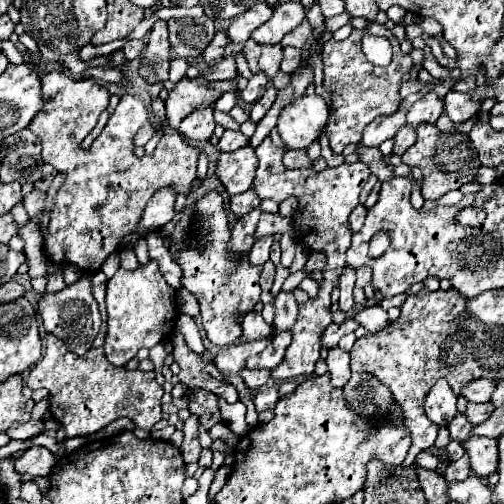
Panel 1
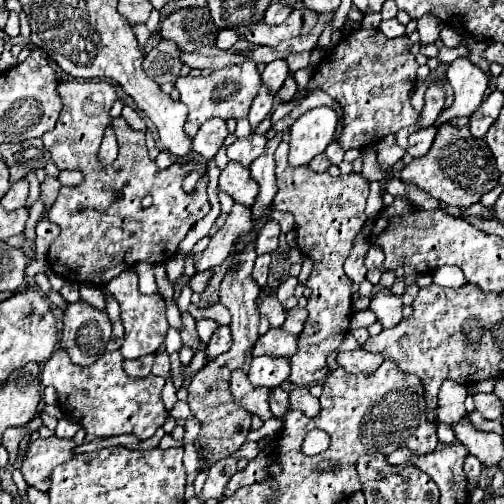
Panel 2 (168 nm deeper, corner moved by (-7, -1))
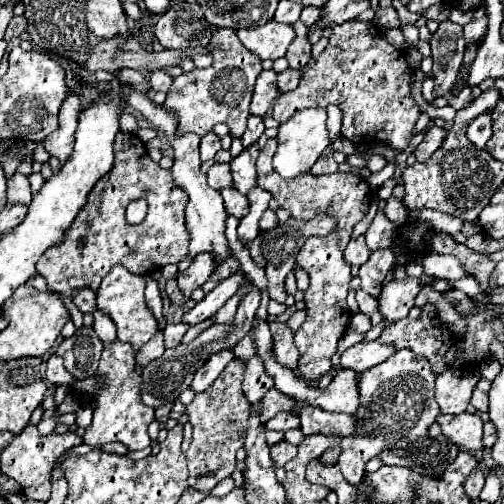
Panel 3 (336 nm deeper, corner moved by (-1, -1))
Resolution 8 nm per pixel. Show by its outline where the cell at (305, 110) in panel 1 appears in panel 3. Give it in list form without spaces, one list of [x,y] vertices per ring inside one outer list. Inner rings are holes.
[[[306,109],[288,119],[278,127],[278,149],[274,153],[274,169],[284,179],[294,179],[298,175],[304,175],[312,169],[312,165],[318,161],[322,151],[330,145],[330,137],[326,131],[326,109]]]

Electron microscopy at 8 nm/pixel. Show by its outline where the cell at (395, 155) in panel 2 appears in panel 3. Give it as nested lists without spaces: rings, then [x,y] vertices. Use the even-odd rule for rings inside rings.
[[[372,201],[370,209],[368,209],[368,215],[366,215],[366,217],[354,227],[354,231],[352,231],[352,239],[350,239],[350,243],[348,243],[346,251],[344,251],[344,257],[346,257],[346,261],[348,261],[350,265],[362,265],[362,263],[366,263],[368,257],[370,257],[370,249],[368,249],[366,243],[364,243],[364,235],[366,235],[368,227],[370,227],[374,215],[376,215],[376,209],[378,209],[376,203],[378,203],[378,201]]]

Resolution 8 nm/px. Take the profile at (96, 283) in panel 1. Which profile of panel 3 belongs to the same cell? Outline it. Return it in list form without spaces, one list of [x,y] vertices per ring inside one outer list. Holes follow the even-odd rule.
[[[114,341],[112,345],[106,345],[102,351],[102,359],[100,359],[100,367],[96,375],[104,375],[104,383],[96,383],[94,379],[86,379],[82,383],[74,383],[72,375],[64,369],[62,359],[58,355],[52,355],[46,363],[46,379],[54,385],[68,385],[74,391],[78,391],[82,397],[92,397],[92,401],[96,403],[94,409],[94,419],[88,427],[88,431],[84,433],[84,443],[98,447],[102,443],[114,443],[120,441],[124,443],[130,451],[136,449],[146,449],[152,441],[148,437],[148,425],[154,421],[154,409],[146,407],[140,401],[138,395],[138,373],[136,369],[136,351],[132,349],[132,345],[128,343],[120,343]]]

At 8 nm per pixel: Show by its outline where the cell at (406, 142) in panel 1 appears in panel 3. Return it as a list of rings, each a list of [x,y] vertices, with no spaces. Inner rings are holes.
[[[430,127],[430,129],[424,133],[422,143],[420,143],[420,145],[416,147],[416,151],[414,151],[416,159],[418,159],[420,163],[428,161],[430,155],[432,155],[436,149],[442,147],[444,139],[446,139],[446,131],[444,131],[444,129],[440,129],[440,127]]]

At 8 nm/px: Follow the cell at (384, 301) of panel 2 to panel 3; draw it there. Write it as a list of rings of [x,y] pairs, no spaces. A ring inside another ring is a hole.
[[[406,277],[402,281],[390,281],[384,285],[382,295],[378,299],[380,313],[386,321],[394,323],[408,317],[410,309],[414,307],[414,299],[422,289],[422,281],[418,277]]]

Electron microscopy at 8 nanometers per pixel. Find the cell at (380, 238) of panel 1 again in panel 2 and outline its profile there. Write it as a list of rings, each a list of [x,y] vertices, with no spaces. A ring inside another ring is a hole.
[[[370,247],[368,255],[366,255],[366,261],[364,261],[366,269],[374,271],[374,269],[378,269],[382,265],[382,261],[384,261],[384,253],[378,247]]]

